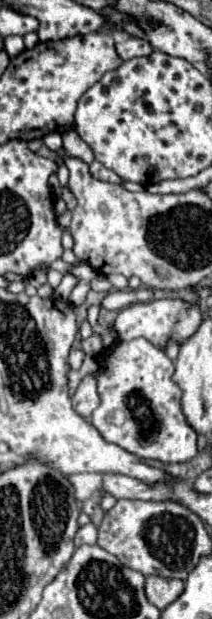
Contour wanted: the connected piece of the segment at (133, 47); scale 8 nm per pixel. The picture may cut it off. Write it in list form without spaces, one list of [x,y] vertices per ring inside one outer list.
[[[132,37],[132,39],[124,41],[124,43],[116,43],[116,51],[118,51],[118,55],[126,61],[126,59],[134,59],[134,57],[150,55],[154,49],[152,49],[152,45],[150,45],[148,41]]]

